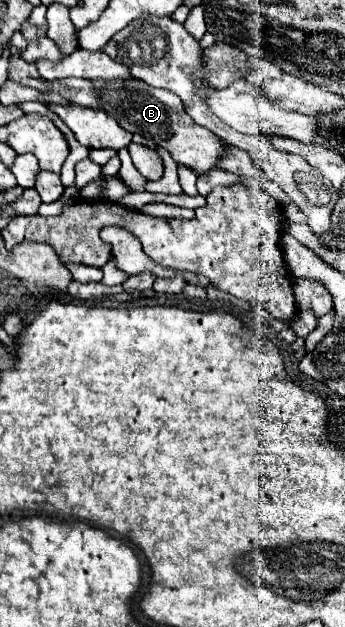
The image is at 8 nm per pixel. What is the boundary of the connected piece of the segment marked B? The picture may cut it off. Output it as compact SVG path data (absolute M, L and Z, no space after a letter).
M136 78L132 80L90 80L94 92L100 96L100 104L104 104L104 112L114 116L114 120L132 134L142 134L144 138L154 140L160 148L166 148L178 164L190 166L196 174L204 174L212 170L218 158L224 152L224 142L214 136L208 128L198 126L192 118L184 112L182 100L162 88L152 88L146 82Z

